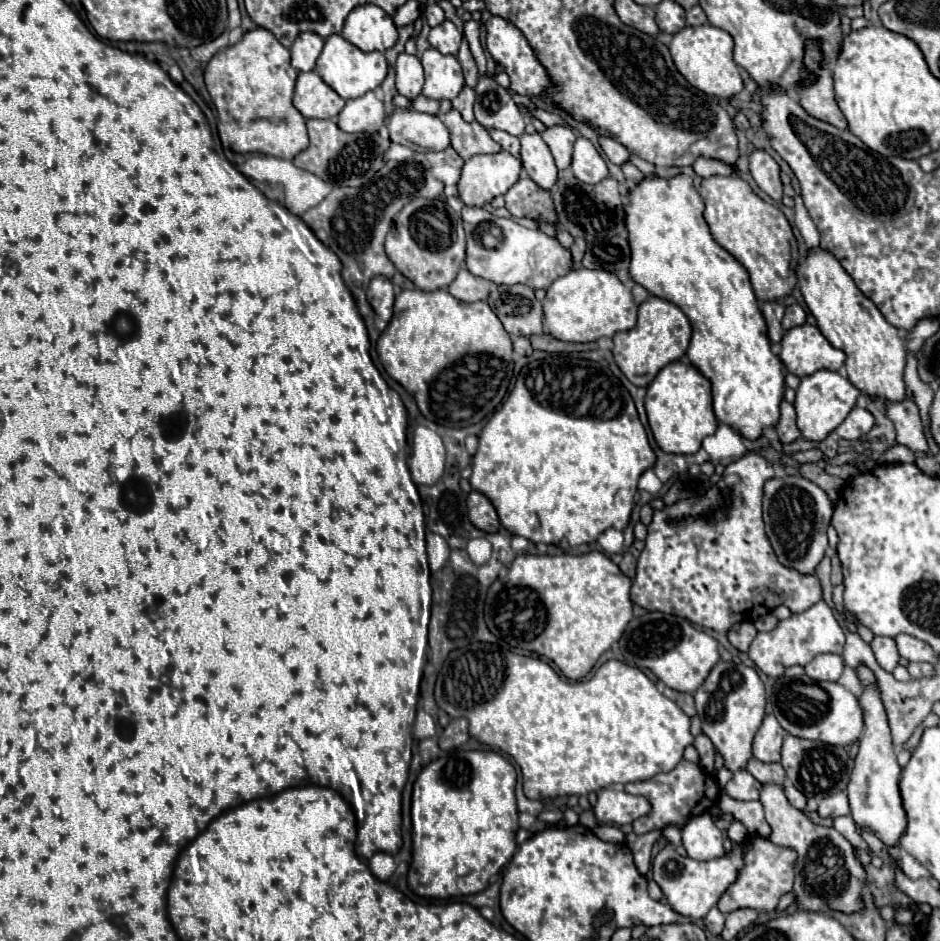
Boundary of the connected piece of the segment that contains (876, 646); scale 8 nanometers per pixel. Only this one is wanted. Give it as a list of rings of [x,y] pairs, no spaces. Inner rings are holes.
[[[875,636],[871,640],[871,648],[873,648],[873,654],[879,662],[879,666],[887,672],[893,672],[893,668],[897,666],[897,660],[899,660],[899,652],[897,652],[897,646],[895,646],[895,640],[893,638],[885,638],[885,636]]]

